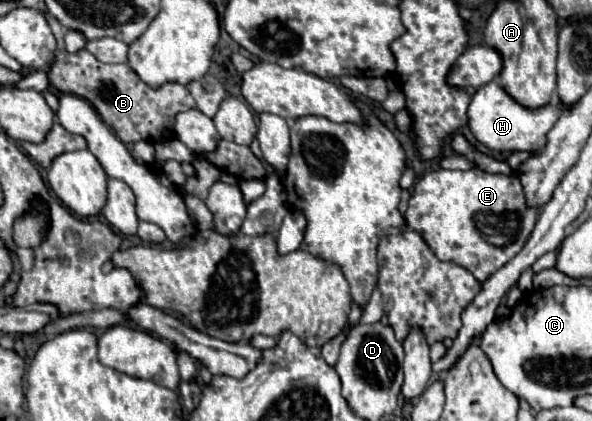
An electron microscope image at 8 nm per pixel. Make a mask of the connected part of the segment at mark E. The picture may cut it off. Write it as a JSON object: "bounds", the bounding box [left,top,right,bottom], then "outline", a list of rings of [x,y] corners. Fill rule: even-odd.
{"bounds":[406,167,540,283],"outline":[[[478,167],[470,171],[438,169],[416,183],[408,201],[406,225],[424,237],[438,259],[468,269],[476,281],[484,283],[524,247],[538,215],[540,207],[526,203],[516,173],[488,173]]]}

